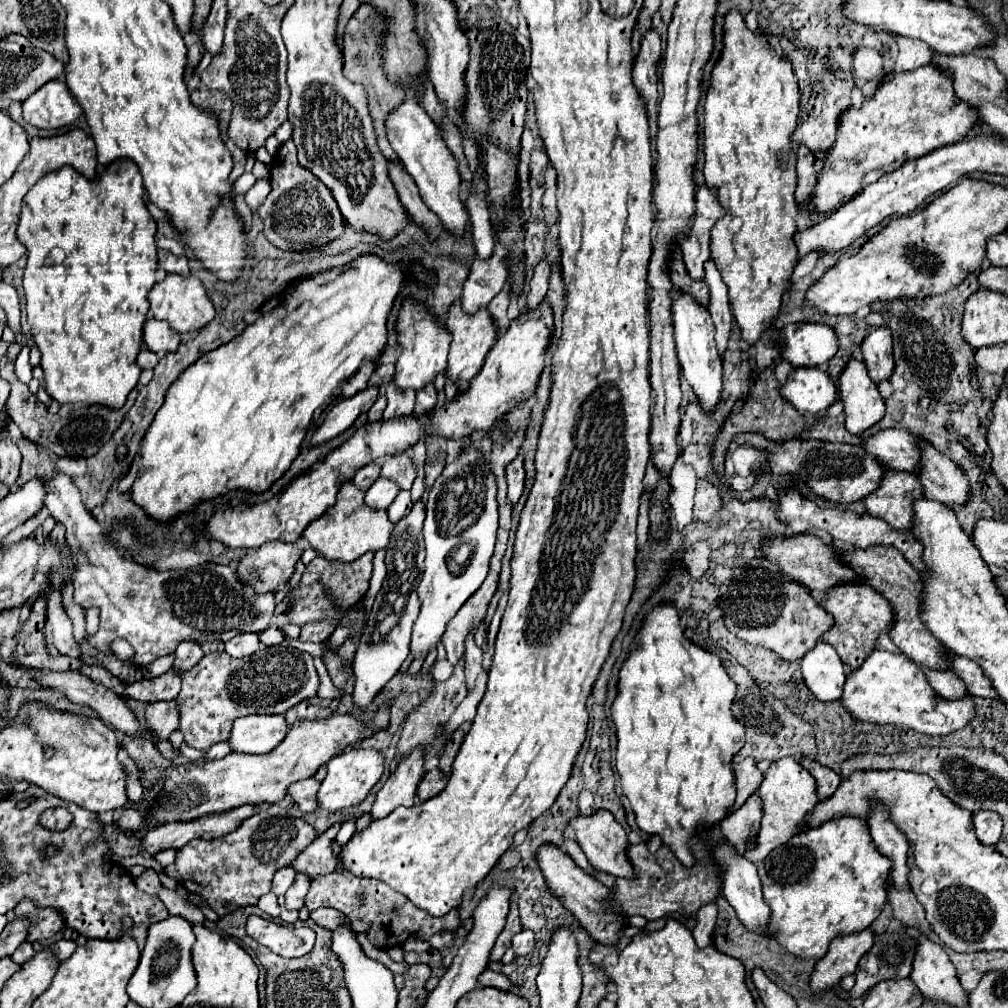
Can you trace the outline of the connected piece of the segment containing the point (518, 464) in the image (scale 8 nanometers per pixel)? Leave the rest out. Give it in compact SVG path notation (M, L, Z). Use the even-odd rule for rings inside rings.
M517 456L513 464L507 468L507 486L509 486L509 500L513 504L519 502L523 490L525 490L525 468L523 468L523 456Z

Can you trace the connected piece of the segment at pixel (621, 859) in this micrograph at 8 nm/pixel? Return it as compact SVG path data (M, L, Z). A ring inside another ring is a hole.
M599 810L593 816L577 816L577 818L571 820L569 828L571 828L571 834L575 834L575 838L577 838L579 846L583 848L585 856L589 858L589 862L597 870L607 872L607 874L611 874L615 878L635 878L633 864L627 858L627 848L629 848L627 834L621 828L621 824L613 818L611 812Z

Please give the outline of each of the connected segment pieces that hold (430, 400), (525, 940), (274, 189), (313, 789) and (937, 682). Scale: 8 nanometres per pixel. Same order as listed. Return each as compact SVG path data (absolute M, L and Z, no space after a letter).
M427 384L417 392L417 402L415 402L415 416L421 416L423 412L429 412L437 404L437 390L433 384Z
M521 930L515 938L513 938L513 950L517 956L529 954L531 948L535 946L535 934L531 930Z
M287 140L277 150L269 182L271 192L265 198L265 202L257 208L257 214L265 224L263 234L273 246L277 246L279 250L303 252L323 248L333 238L339 238L343 234L343 216L339 212L337 202L333 202L329 188L321 180L317 180L313 172L297 164L297 150L293 140Z
M315 778L301 780L289 788L289 796L299 804L299 810L303 814L311 814L317 810L317 792L319 792L319 782Z
M923 668L923 670L925 670L925 674L929 676L933 688L935 688L943 698L949 698L949 700L955 698L955 700L957 700L957 696L961 696L961 694L965 692L965 684L959 680L959 676L957 676L955 672L949 672L949 670L937 672L937 670L931 670L931 668Z

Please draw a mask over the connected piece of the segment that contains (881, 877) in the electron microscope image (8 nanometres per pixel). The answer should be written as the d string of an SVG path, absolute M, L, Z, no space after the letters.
M845 816L799 832L757 868L765 902L771 906L775 940L797 958L821 958L811 976L813 988L833 988L843 976L855 974L859 958L873 946L867 926L881 914L891 886L891 860L873 844L867 822Z

